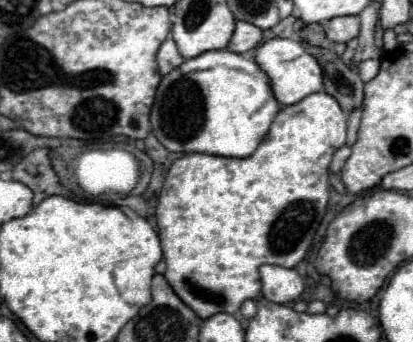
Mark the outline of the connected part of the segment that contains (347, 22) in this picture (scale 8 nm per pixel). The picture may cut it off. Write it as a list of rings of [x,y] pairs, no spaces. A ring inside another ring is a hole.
[[[340,16],[340,18],[332,18],[324,24],[326,36],[332,42],[348,42],[352,38],[358,36],[360,32],[360,20],[358,16]]]

